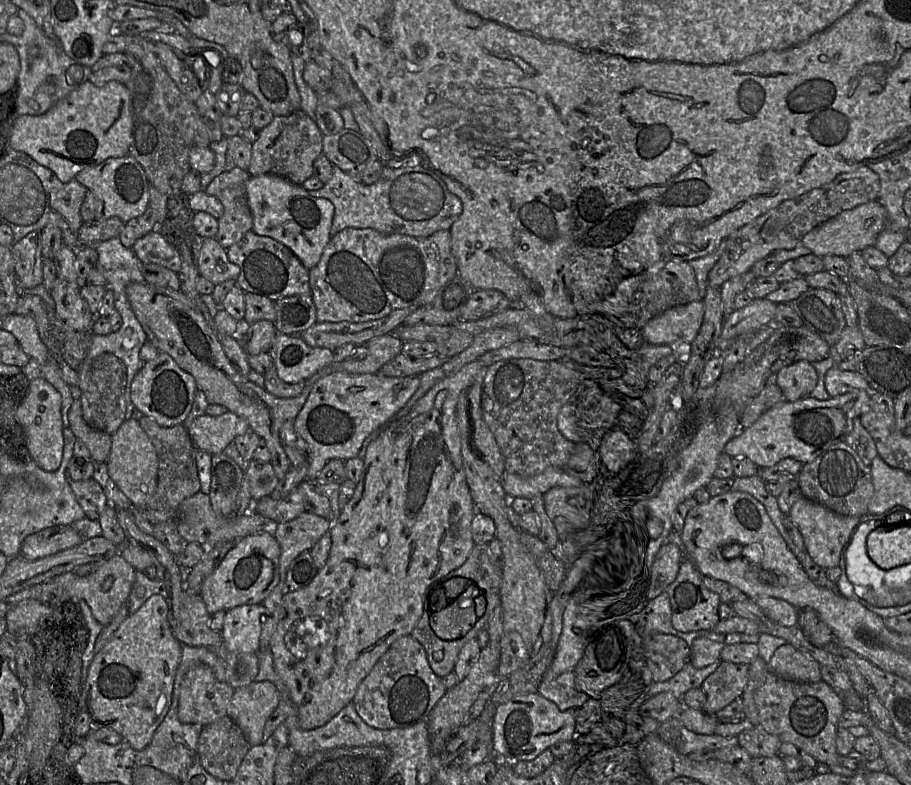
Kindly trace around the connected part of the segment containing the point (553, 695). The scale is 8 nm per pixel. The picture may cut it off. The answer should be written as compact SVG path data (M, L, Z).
M571 671L558 676L542 678L537 692L553 702L561 711L566 711L583 703L590 695L582 688L576 688L571 683Z

